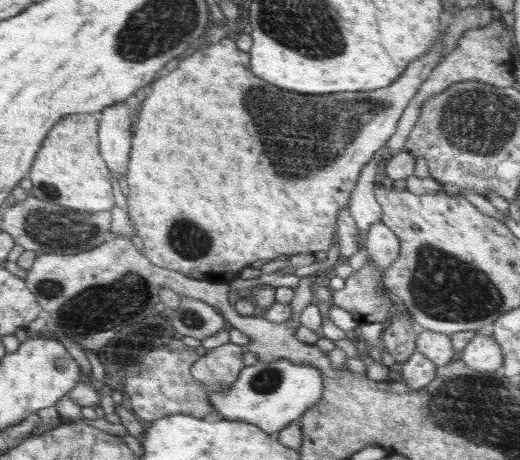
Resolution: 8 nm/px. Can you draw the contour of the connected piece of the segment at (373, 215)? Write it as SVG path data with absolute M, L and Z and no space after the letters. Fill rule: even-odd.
M388 147L377 151L372 160L362 169L357 184L350 197L349 212L361 236L360 252L365 252L365 234L374 224L381 223L382 210L374 195L378 163Z

